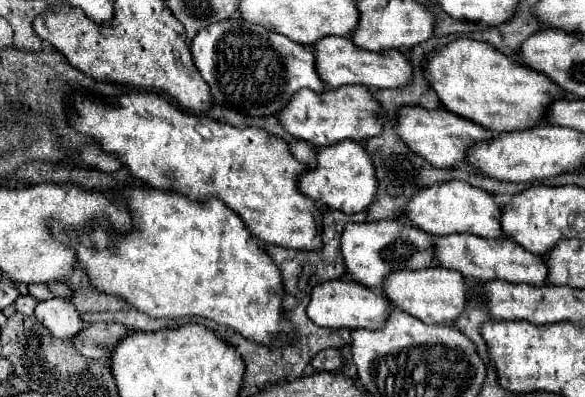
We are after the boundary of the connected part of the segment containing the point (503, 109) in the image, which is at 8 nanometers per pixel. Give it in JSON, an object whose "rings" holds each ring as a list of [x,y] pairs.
{"rings":[[[459,38],[441,48],[439,54],[431,54],[427,78],[449,112],[463,116],[493,134],[541,128],[547,124],[545,116],[549,106],[565,98],[565,92],[545,74],[521,62],[509,60],[487,42],[469,38]]]}

